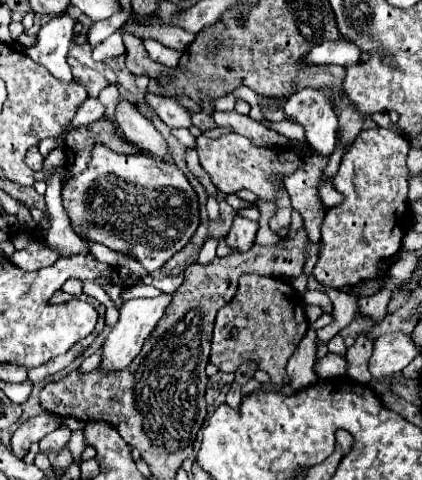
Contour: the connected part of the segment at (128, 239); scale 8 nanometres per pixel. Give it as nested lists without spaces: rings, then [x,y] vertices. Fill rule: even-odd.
[[[96,148],[88,168],[80,176],[66,182],[62,200],[74,230],[84,240],[92,238],[108,248],[120,248],[128,256],[134,256],[146,272],[158,270],[176,252],[180,252],[200,224],[198,196],[176,164],[154,160],[150,156],[116,156],[116,152],[108,152],[108,148]]]

